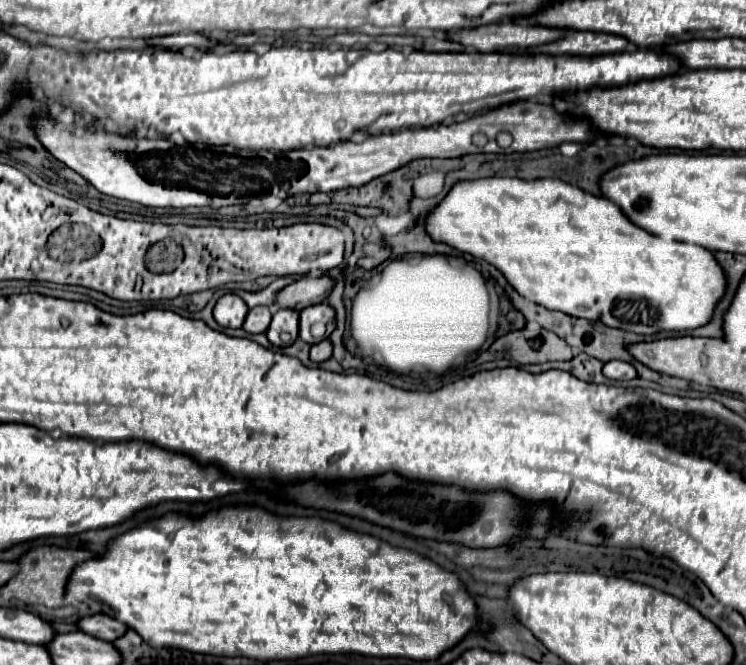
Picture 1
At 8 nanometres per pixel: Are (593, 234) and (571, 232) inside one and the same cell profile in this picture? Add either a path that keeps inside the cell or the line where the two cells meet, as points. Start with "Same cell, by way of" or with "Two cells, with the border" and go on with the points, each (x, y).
Same cell, by way of (584, 239)

